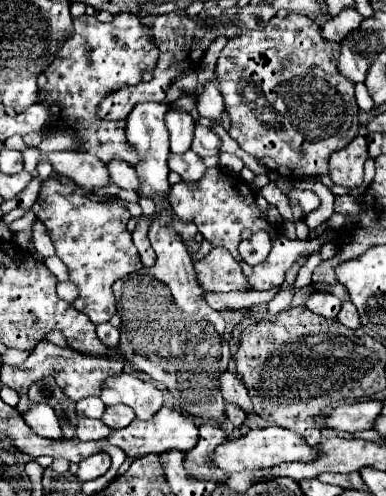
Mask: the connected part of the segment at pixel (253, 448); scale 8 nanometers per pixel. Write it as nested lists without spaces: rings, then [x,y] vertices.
[[[273,425],[267,429],[249,431],[247,435],[239,437],[239,439],[229,439],[229,441],[221,443],[215,449],[211,461],[215,467],[223,469],[225,473],[237,473],[237,471],[267,469],[267,467],[275,467],[285,461],[309,461],[309,459],[315,459],[315,455],[317,455],[317,449],[309,447],[295,431]]]

